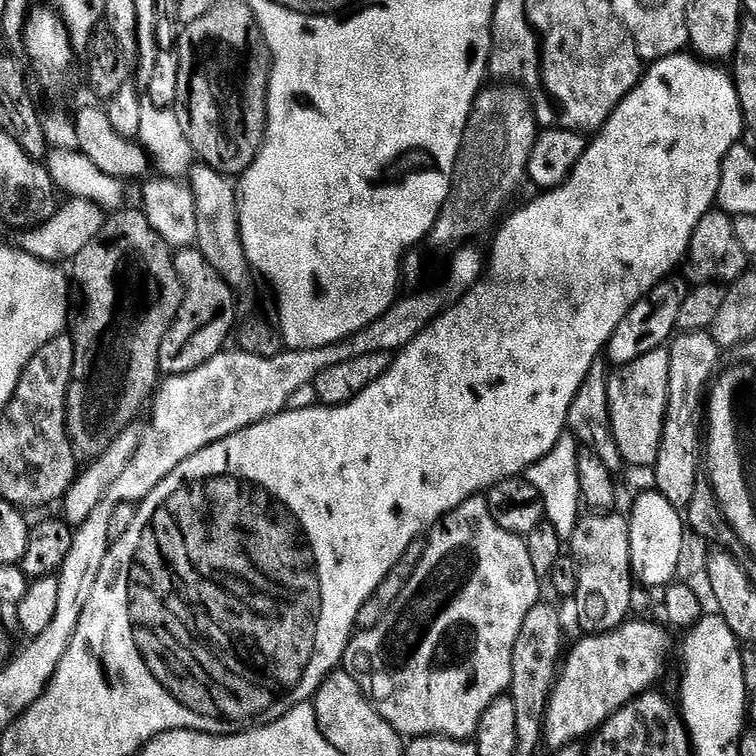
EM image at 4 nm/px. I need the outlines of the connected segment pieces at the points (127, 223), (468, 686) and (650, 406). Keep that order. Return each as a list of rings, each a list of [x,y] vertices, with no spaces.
[[[125,207],[113,211],[105,219],[102,230],[90,246],[84,247],[82,254],[71,261],[71,279],[81,288],[84,309],[80,317],[75,317],[70,335],[76,344],[76,361],[72,371],[72,381],[68,387],[68,436],[77,457],[91,462],[102,455],[137,419],[140,407],[153,399],[162,380],[160,351],[162,342],[182,306],[184,287],[178,278],[174,249],[167,244],[150,226],[143,211]]]
[[[483,495],[471,496],[466,502],[462,502],[462,506],[449,512],[435,528],[431,529],[427,542],[422,562],[418,562],[410,582],[406,582],[402,594],[398,594],[394,606],[390,606],[386,618],[382,618],[382,622],[378,622],[378,626],[370,630],[357,631],[349,640],[344,651],[342,668],[350,674],[350,678],[354,678],[354,682],[358,682],[358,686],[364,692],[364,697],[376,707],[376,713],[386,718],[386,722],[390,722],[390,726],[394,726],[394,730],[399,732],[401,737],[445,736],[455,740],[467,740],[475,737],[478,722],[482,714],[486,714],[486,706],[490,706],[494,698],[505,695],[512,687],[514,642],[518,642],[518,630],[522,630],[522,621],[525,620],[526,614],[530,614],[535,604],[541,603],[542,577],[534,572],[525,537],[515,536],[513,532],[502,530],[502,526],[494,522],[490,514],[490,506]]]
[[[667,347],[650,350],[650,354],[642,354],[642,358],[634,358],[634,362],[619,365],[609,375],[610,426],[625,465],[648,469],[655,465],[662,446],[669,386],[670,354]]]

